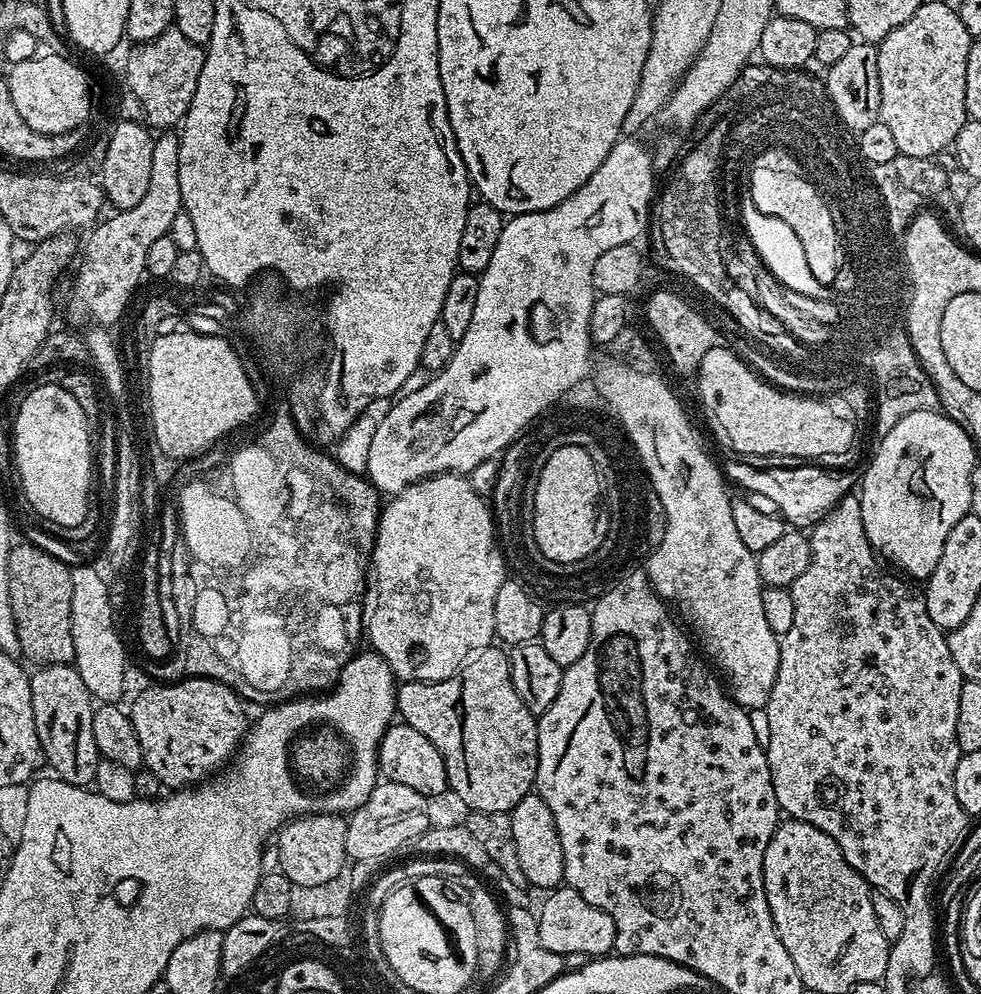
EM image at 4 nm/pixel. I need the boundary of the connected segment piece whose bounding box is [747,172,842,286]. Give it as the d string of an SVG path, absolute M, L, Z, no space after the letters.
M755 172L747 177L747 181L752 187L750 203L762 210L762 214L770 214L770 218L782 218L782 222L794 230L798 242L802 242L802 251L806 253L806 262L814 273L814 278L823 284L835 285L841 275L842 252L839 247L836 249L838 228L836 232L834 212L825 211L824 204L816 200L816 192L812 192L804 180L796 180L796 176L780 176L780 172Z

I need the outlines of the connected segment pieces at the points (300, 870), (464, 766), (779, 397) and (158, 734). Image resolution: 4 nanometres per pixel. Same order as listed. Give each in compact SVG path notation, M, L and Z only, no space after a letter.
M313 814L288 821L275 837L278 870L298 887L316 887L330 882L346 867L347 829L347 819L340 814Z
M493 646L482 649L471 660L467 660L455 676L445 680L429 684L421 680L409 680L401 683L396 690L396 712L403 723L414 726L414 730L418 730L418 734L430 738L430 742L434 742L434 746L438 746L438 754L442 754L446 766L446 778L451 795L456 795L465 804L465 809L473 812L511 813L512 808L518 806L518 802L522 802L522 798L526 798L533 791L536 783L536 771L538 770L538 730L536 729L538 716L537 713L530 711L526 702L522 702L522 698L518 698L518 690L514 690L514 682L510 678L508 652L503 647Z
M717 346L710 349L702 358L700 363L700 369L694 373L694 381L696 380L696 388L700 391L700 400L704 403L704 408L710 415L716 416L716 420L720 423L722 431L728 435L728 440L732 443L733 453L743 454L748 458L756 458L752 456L840 456L844 452L844 448L848 448L852 444L852 431L854 431L854 424L846 421L842 421L833 415L833 411L827 408L825 401L820 398L809 398L804 394L793 394L788 390L781 390L778 387L773 386L768 380L761 378L755 371L752 370L745 363L740 356L736 357L734 353L728 348L723 346Z
M192 676L191 678L183 678L176 683L166 684L157 682L153 688L148 688L145 692L140 692L136 696L136 701L130 707L130 717L134 728L134 734L137 735L138 745L141 746L143 767L152 771L155 777L159 778L164 786L172 790L183 790L199 785L201 782L207 781L209 778L217 775L235 757L249 727L250 716L244 713L245 701L241 699L237 691L232 689L230 685L224 684L222 681L211 680L205 676Z

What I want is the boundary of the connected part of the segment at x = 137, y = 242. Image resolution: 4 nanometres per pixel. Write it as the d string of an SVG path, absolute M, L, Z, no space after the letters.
M164 130L153 139L154 154L150 157L150 186L138 206L130 206L108 221L97 223L91 229L88 245L83 245L79 257L80 269L70 298L70 316L82 322L92 312L92 321L98 326L112 326L125 312L132 291L146 276L146 253L158 238L167 236L170 222L184 207L182 186L178 186L178 150L180 138L175 131Z

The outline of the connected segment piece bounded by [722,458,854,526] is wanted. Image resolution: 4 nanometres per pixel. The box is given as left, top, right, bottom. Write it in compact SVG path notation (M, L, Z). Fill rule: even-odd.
M732 458L722 471L729 481L740 488L745 488L753 497L767 502L792 526L812 526L821 518L827 517L839 504L843 496L849 495L854 484L854 476L848 472L831 472L828 468L755 468L755 463L744 458ZM764 499L764 500L763 500ZM772 503L772 504L771 504Z

